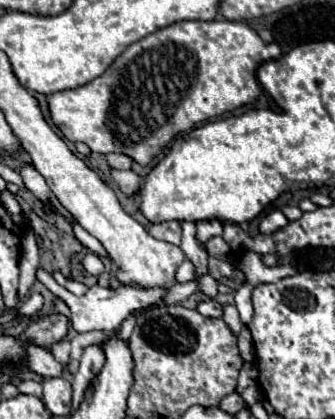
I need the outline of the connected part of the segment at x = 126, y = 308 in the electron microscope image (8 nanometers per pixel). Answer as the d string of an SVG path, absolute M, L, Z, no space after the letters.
M39 269L37 271L37 279L51 291L55 293L57 297L61 297L69 309L71 309L71 315L69 315L69 321L71 321L71 327L79 333L85 333L85 331L93 331L93 329L99 329L99 331L111 331L111 329L117 329L123 319L135 311L135 309L143 309L143 307L149 307L151 303L155 303L157 299L165 297L167 291L159 289L159 287L153 287L153 289L143 289L143 287L137 287L137 285L121 285L119 289L111 289L111 287L103 287L103 285L93 285L89 287L89 291L83 295L83 297L77 297L73 293L69 293L67 289L63 289L47 271Z

